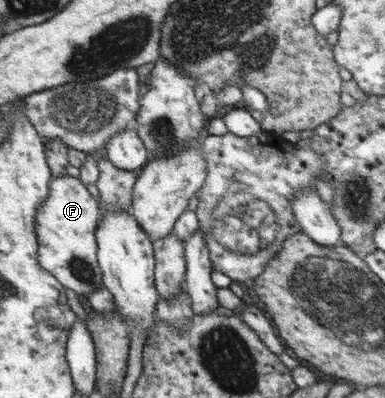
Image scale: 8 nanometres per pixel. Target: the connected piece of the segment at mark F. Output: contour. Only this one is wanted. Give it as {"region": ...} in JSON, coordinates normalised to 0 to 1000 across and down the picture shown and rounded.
{"region":[[[161,437],[140,447],[130,497],[99,518],[88,543],[99,585],[99,661],[203,741],[229,744],[273,724],[252,643],[255,558],[265,548],[257,518],[255,503],[234,487],[208,447]]]}

